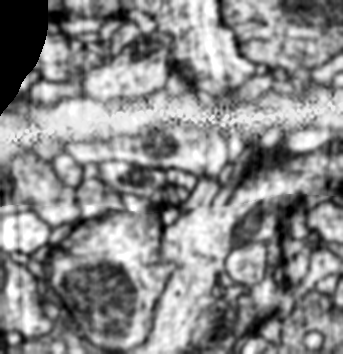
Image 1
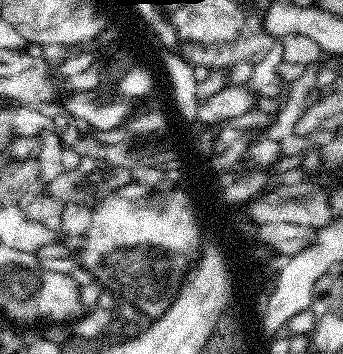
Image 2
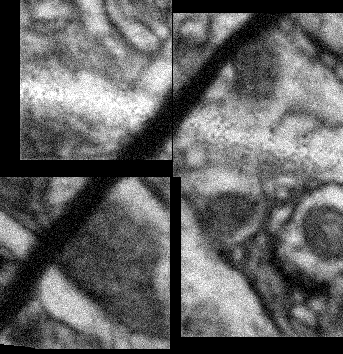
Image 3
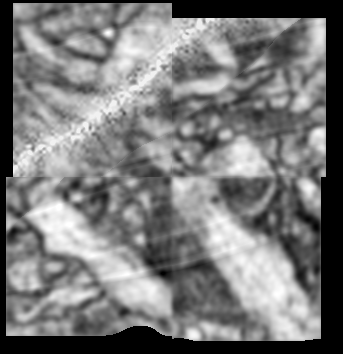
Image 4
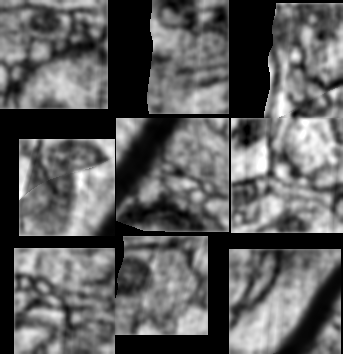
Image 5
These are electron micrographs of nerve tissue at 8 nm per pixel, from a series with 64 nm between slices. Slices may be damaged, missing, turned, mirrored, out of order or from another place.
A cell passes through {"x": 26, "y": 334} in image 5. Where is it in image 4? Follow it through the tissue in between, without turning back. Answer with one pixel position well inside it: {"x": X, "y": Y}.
{"x": 54, "y": 59}

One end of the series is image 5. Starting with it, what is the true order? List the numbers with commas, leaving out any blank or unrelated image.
5, 1, 2, 4, 3

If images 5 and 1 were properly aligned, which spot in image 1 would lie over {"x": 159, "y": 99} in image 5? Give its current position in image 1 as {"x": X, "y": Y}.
{"x": 27, "y": 106}

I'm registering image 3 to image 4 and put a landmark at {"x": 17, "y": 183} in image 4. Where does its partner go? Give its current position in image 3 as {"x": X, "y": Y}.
{"x": 29, "y": 209}

